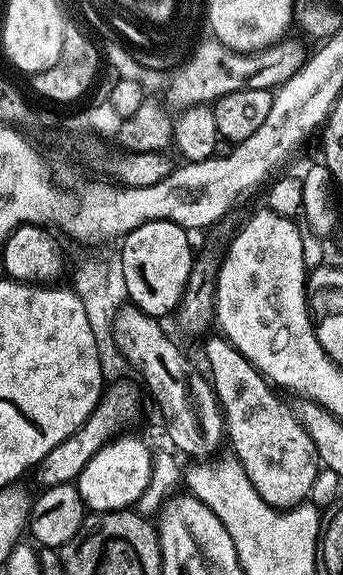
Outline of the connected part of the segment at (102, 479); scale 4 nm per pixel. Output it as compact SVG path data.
M127 433L106 444L90 461L86 469L74 480L85 508L89 512L123 511L136 505L151 483L151 471L154 451L140 439Z

